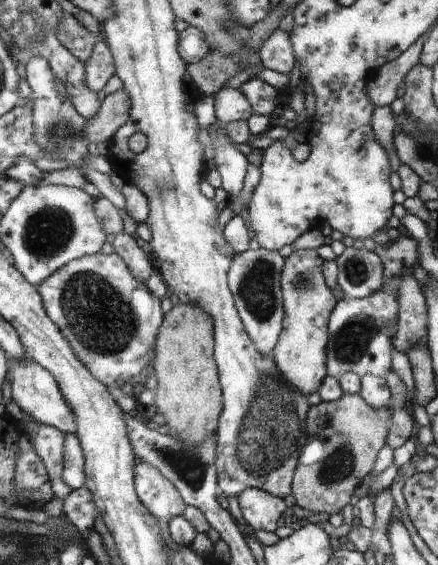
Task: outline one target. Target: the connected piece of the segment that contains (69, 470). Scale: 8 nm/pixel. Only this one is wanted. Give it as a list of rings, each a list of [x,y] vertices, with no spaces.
[[[65,434],[63,443],[63,473],[62,478],[67,487],[79,489],[86,483],[85,454],[82,444],[76,434]]]

